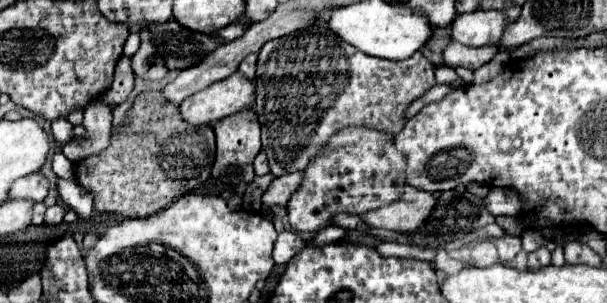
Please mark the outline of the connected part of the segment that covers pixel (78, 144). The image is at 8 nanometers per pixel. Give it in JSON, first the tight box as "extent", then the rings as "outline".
{"extent":[62,102,112,162],"outline":[[[90,102],[84,110],[86,137],[72,140],[62,148],[62,153],[72,162],[100,154],[112,136],[112,108],[104,102]]]}

